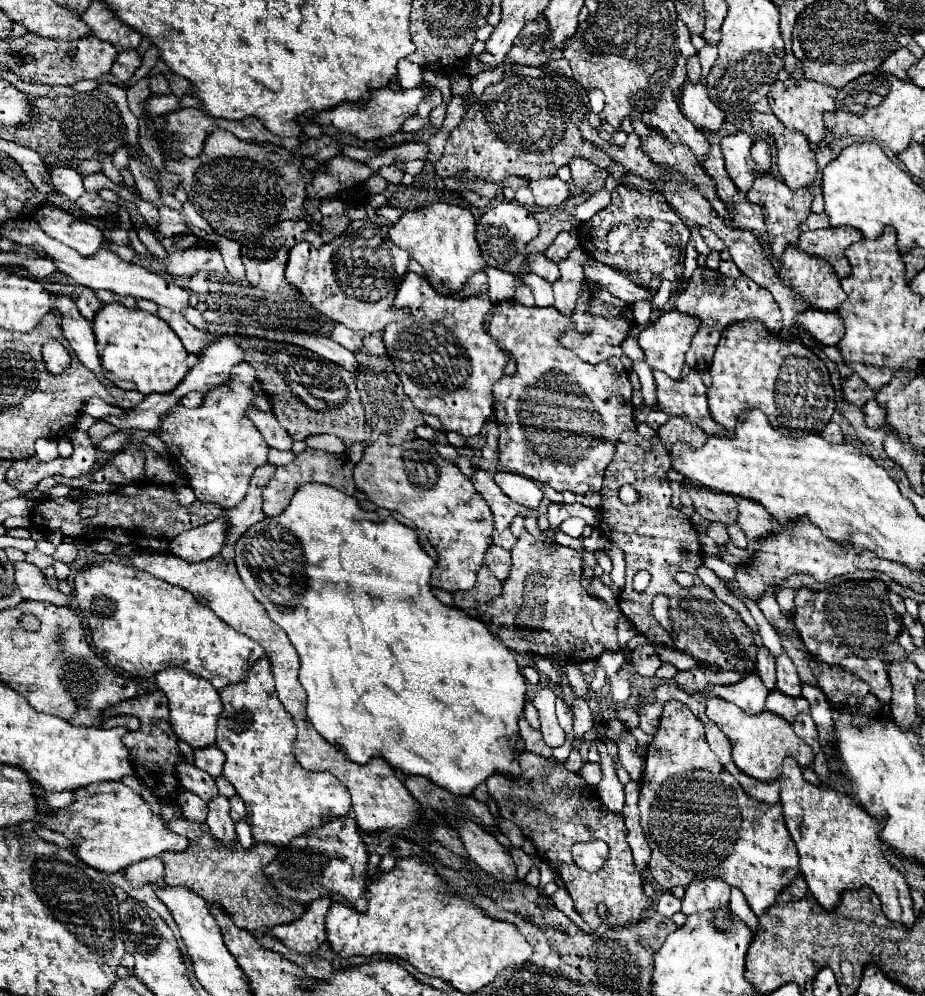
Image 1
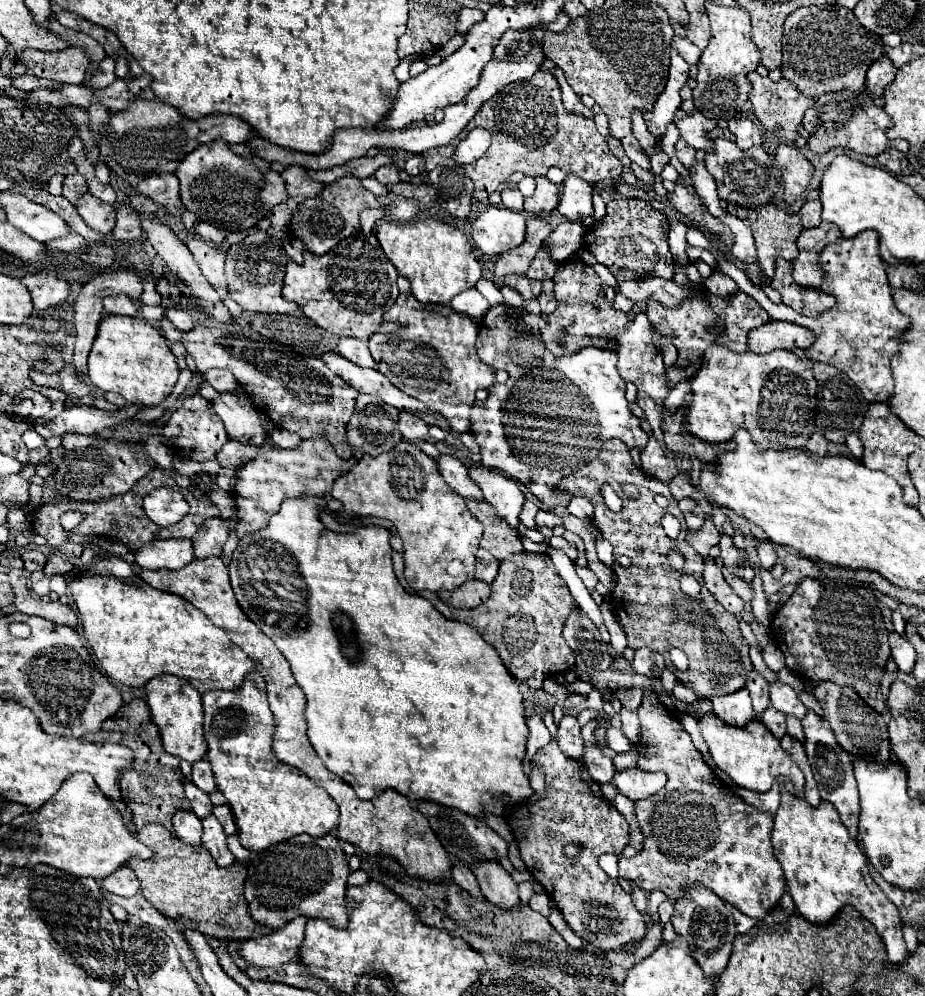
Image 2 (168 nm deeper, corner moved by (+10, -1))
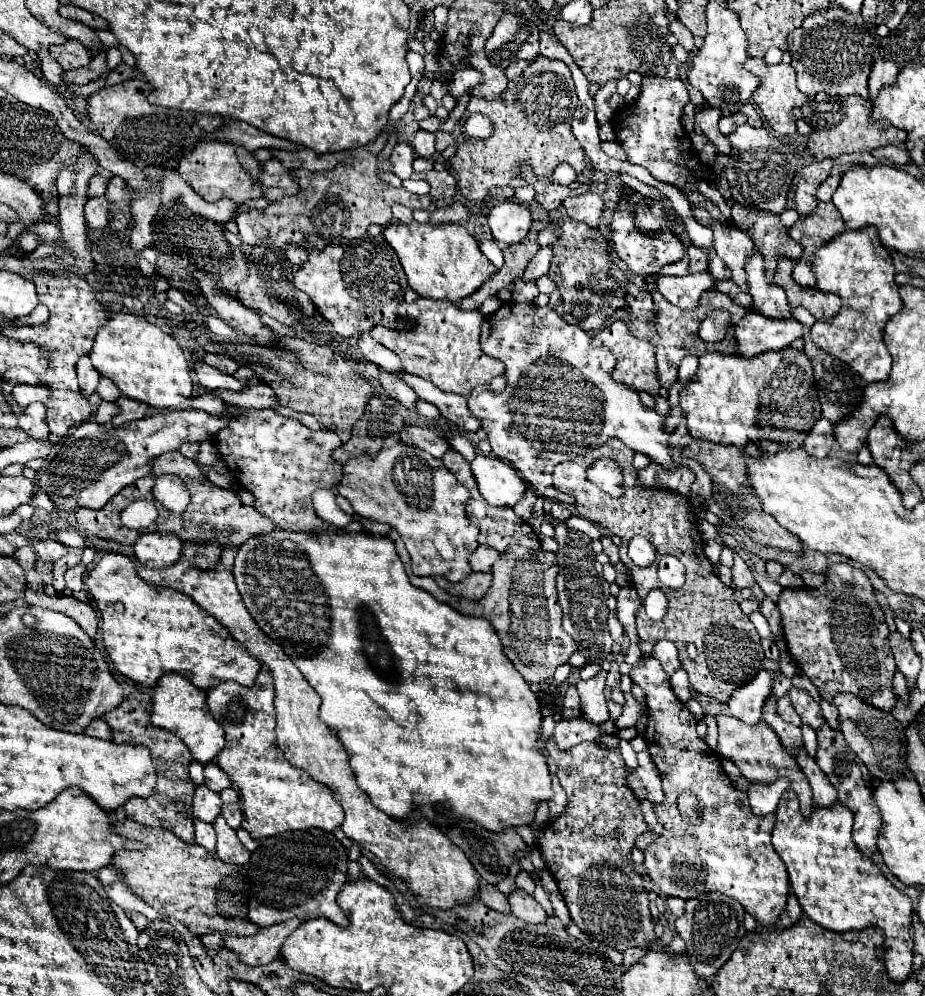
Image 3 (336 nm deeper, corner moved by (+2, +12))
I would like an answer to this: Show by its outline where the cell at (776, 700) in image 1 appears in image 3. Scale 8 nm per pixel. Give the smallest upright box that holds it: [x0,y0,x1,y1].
[777,695,801,725]

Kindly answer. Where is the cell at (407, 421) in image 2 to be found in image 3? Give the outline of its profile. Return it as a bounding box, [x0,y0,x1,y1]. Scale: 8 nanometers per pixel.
[379,373,417,411]

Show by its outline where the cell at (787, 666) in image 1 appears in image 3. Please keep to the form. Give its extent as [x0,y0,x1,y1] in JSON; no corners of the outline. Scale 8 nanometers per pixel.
[789,687,825,731]

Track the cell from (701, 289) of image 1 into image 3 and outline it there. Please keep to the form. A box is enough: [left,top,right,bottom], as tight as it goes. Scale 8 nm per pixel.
[625,293,735,389]

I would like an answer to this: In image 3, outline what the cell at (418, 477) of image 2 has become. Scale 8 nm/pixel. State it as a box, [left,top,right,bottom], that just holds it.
[337,443,477,583]

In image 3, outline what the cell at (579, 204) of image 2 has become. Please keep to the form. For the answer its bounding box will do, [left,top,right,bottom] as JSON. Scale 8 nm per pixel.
[563,191,603,227]

